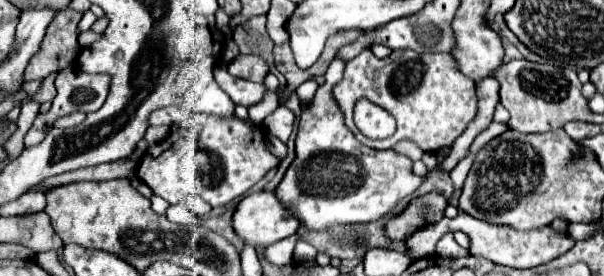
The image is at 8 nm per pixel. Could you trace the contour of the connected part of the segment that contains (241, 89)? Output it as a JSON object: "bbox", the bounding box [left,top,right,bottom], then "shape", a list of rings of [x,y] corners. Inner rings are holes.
{"bbox":[213,62,267,106],"shape":[[[219,62],[213,70],[215,74],[215,80],[217,84],[229,94],[229,98],[239,104],[239,106],[255,106],[259,104],[265,94],[267,94],[267,86],[265,84],[255,84],[255,82],[249,82],[249,80],[241,80],[241,78],[233,78],[229,72],[227,72],[227,64]]]}

